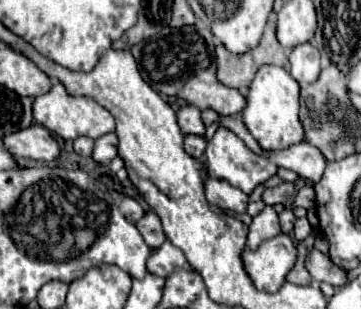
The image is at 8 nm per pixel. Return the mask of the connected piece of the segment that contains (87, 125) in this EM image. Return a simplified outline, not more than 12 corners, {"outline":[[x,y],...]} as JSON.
{"outline":[[61,83],[35,99],[33,117],[63,139],[97,139],[115,119]]}

